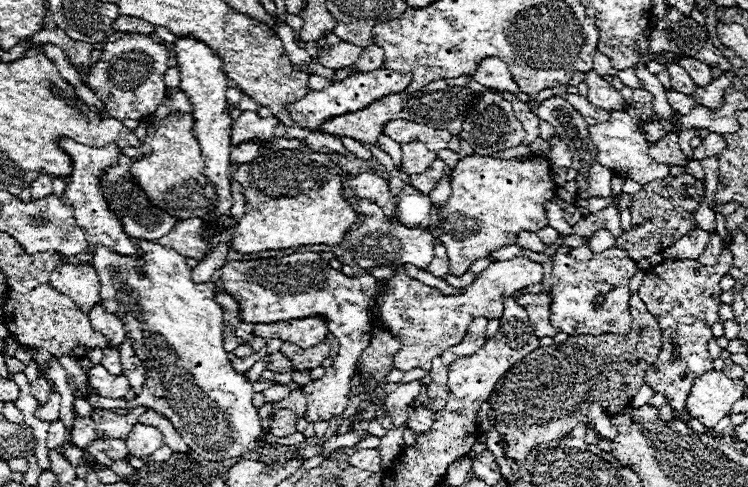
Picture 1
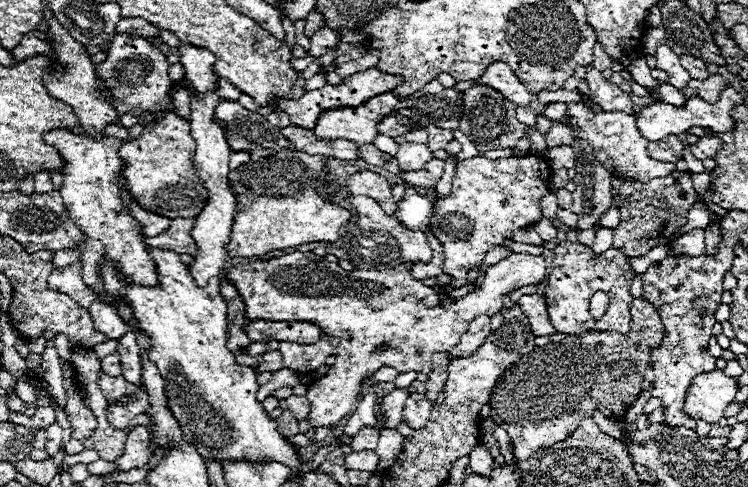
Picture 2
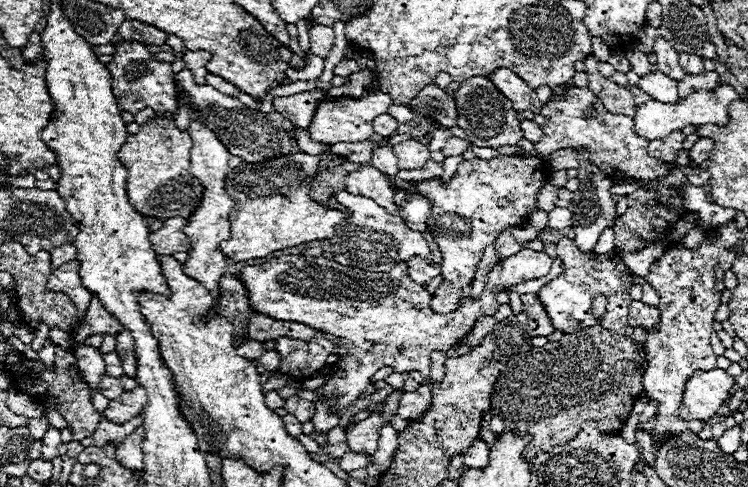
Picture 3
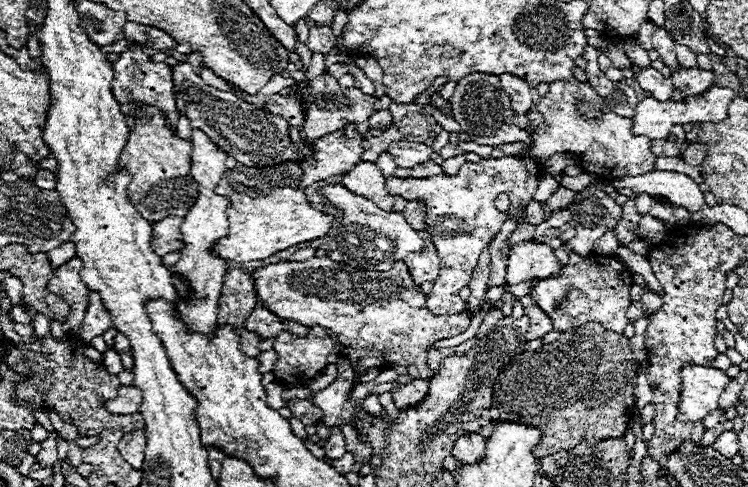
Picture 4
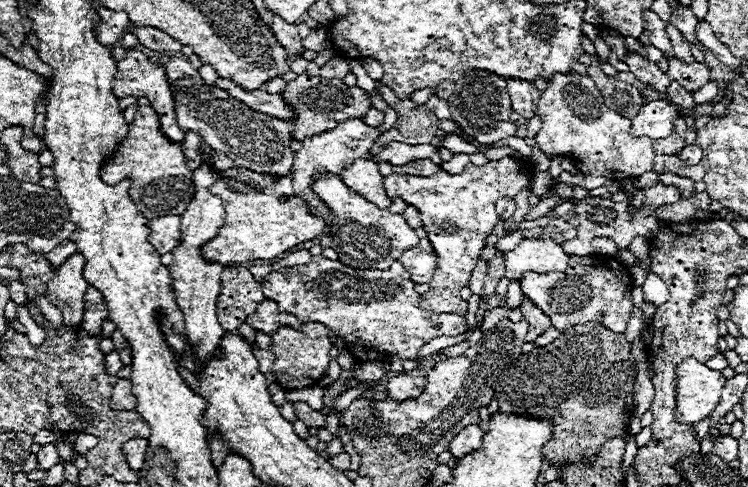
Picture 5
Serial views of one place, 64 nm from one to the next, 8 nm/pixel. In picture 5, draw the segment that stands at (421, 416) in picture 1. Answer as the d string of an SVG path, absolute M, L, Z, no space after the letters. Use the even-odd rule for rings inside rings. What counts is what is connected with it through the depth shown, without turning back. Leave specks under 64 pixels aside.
M396 374L388 380L388 394L392 400L396 402L404 402L404 400L412 400L418 398L422 394L426 386L426 378L424 376L410 376L410 374Z

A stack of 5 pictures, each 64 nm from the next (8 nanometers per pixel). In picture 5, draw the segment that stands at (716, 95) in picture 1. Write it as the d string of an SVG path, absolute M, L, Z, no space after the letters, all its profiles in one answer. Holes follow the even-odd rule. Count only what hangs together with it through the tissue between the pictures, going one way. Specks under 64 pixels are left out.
M672 58L668 64L670 64L668 76L672 80L676 80L686 92L698 92L704 84L710 82L710 70L700 62L684 64L684 62Z

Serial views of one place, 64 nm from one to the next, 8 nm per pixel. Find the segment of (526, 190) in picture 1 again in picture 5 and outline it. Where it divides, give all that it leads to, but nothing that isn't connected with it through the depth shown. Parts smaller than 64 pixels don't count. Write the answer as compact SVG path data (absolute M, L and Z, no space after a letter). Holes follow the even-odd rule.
M506 156L500 160L490 160L484 166L468 164L462 174L448 174L440 170L434 176L400 176L390 174L384 178L384 188L390 198L404 198L408 204L416 206L424 220L424 230L430 234L436 256L440 258L436 276L430 282L430 290L422 296L422 308L428 312L448 312L464 316L468 312L468 302L460 298L460 290L468 286L470 272L478 262L486 238L492 228L500 222L494 202L498 196L516 196L522 188L530 184L532 166L530 162Z

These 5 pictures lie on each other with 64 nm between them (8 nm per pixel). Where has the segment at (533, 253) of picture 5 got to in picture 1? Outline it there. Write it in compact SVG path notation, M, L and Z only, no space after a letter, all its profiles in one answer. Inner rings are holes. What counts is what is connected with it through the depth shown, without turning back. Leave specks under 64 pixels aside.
M294 252L282 258L226 262L222 270L216 270L212 274L210 282L216 286L216 292L222 290L238 300L242 322L270 324L316 314L328 318L330 334L338 338L339 352L334 358L334 364L326 368L326 374L322 378L302 386L308 400L308 410L304 418L308 422L318 422L318 418L332 420L334 416L340 416L352 392L350 382L356 374L356 360L370 344L370 318L366 308L374 294L374 276L344 276L342 272L336 272L316 252ZM514 258L504 262L492 262L486 270L482 270L470 286L464 288L462 294L444 296L438 288L430 288L414 278L410 278L404 268L398 270L396 276L386 280L388 288L384 296L380 296L376 304L376 314L380 320L400 338L402 350L394 356L394 364L398 370L424 368L430 370L432 358L442 356L442 352L450 346L462 342L468 326L476 318L500 320L504 300L514 296L518 290L540 284L544 278L544 268L538 262L528 258Z

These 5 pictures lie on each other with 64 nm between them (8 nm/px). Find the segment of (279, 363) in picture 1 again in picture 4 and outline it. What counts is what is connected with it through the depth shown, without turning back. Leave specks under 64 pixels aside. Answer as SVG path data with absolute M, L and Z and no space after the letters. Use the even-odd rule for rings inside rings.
M274 350L260 352L256 360L260 362L260 372L266 374L266 372L272 372L272 370L274 370L274 366L276 366L276 362L278 362L278 354L276 354Z

